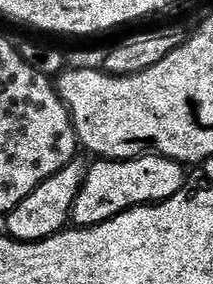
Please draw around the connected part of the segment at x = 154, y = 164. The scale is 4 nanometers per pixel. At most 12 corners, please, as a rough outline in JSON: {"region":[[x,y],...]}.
{"region":[[156,153],[98,160],[76,196],[75,227],[163,202],[187,185]]}

